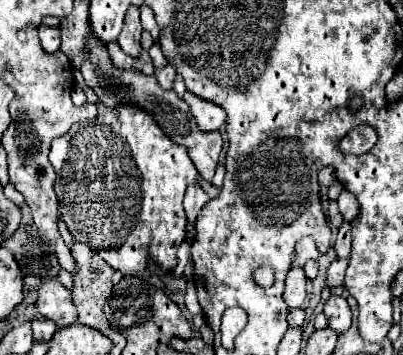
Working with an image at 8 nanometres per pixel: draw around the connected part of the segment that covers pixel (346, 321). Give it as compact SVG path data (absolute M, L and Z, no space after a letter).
M330 297L330 299L326 301L324 315L326 315L326 319L328 319L328 327L330 327L332 331L336 331L338 335L350 329L352 315L350 315L350 307L348 307L348 303L346 303L344 297Z

